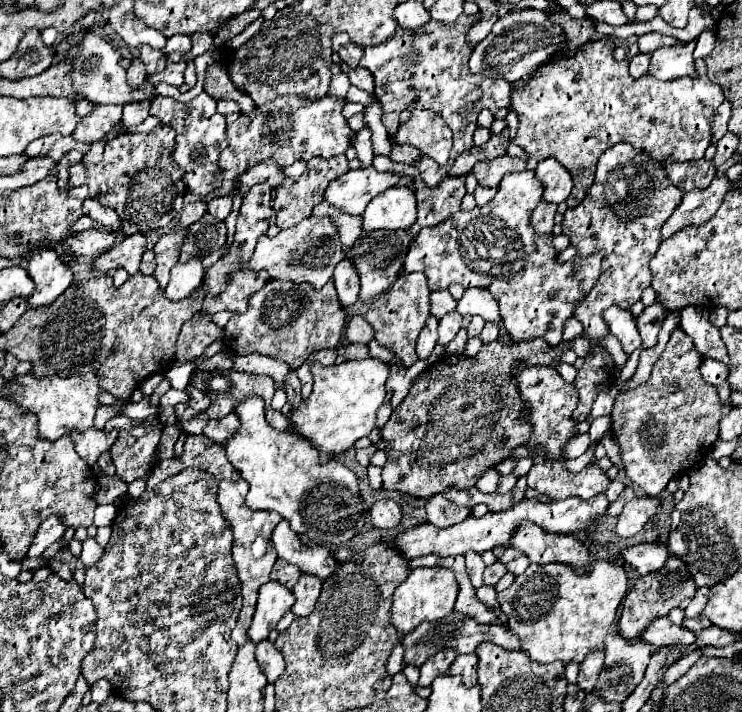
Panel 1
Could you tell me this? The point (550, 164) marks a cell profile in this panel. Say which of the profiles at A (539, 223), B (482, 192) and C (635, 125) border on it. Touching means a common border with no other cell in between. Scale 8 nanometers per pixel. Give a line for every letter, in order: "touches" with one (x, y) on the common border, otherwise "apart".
A: touches (550, 202)
B: apart
C: touches (567, 171)

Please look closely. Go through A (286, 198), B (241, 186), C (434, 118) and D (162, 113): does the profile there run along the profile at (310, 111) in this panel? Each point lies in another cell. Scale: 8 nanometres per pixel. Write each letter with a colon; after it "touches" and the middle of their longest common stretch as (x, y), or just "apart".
A: touches (325, 157)
B: touches (269, 159)
C: apart
D: touches (221, 152)

